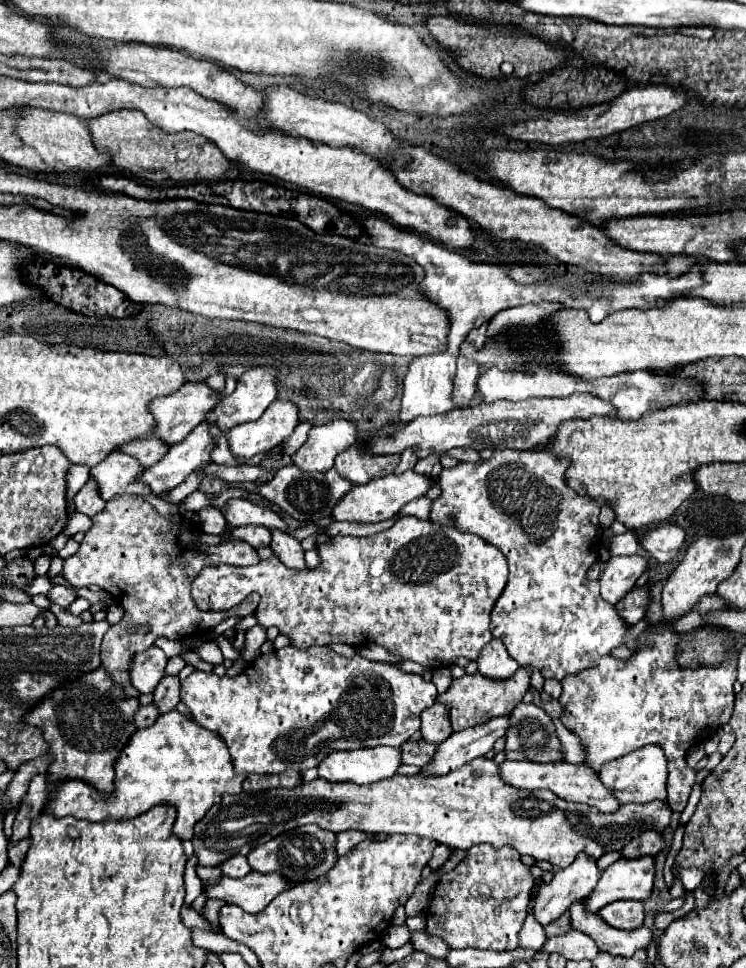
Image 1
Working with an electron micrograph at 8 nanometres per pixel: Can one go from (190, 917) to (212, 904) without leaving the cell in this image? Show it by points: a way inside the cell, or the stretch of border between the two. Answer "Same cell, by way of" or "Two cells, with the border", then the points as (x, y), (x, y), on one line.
Two cells, with the border (202, 913), (211, 922), (214, 932)

